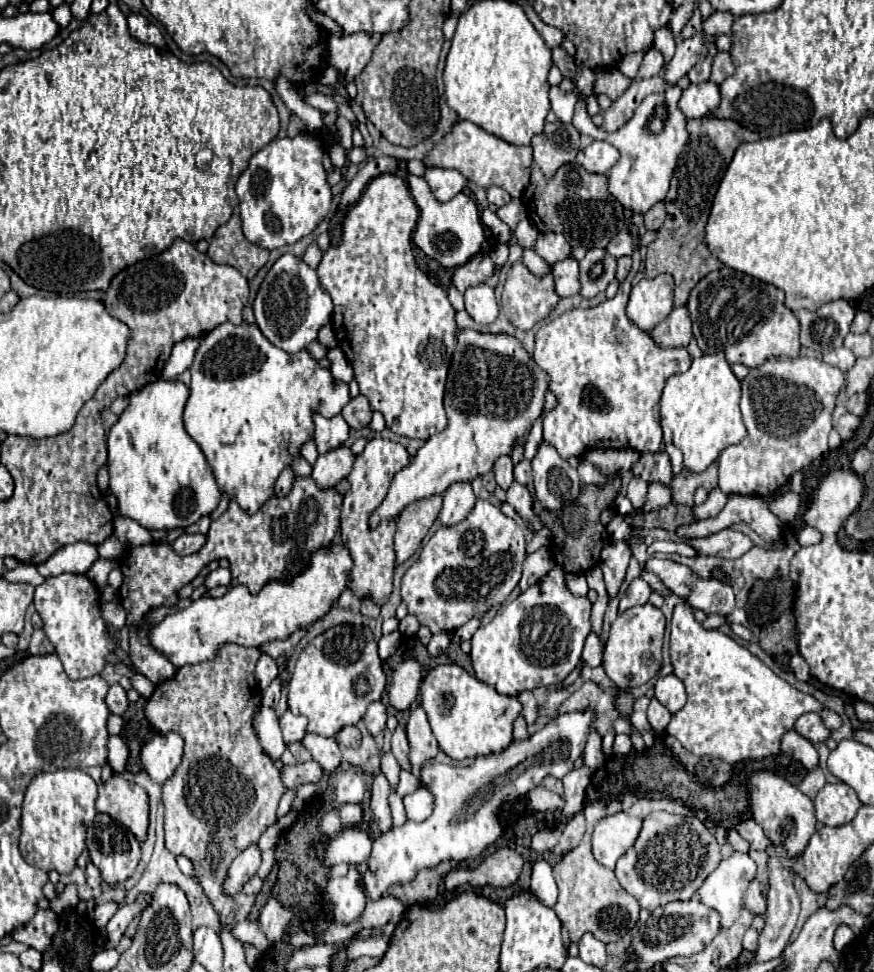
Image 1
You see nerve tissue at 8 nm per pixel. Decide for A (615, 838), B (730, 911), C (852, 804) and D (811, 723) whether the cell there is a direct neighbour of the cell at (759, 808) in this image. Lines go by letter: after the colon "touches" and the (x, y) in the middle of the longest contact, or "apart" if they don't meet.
A: apart
B: apart
C: touches (815, 811)
D: apart

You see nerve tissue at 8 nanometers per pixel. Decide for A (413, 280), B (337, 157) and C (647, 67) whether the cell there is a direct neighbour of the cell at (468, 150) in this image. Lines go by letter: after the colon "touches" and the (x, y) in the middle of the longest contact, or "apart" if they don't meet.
A: apart
B: apart
C: apart

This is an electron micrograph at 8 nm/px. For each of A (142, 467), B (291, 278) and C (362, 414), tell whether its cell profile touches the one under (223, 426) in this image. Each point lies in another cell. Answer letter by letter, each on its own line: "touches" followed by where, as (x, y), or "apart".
A: touches (199, 445)
B: touches (273, 343)
C: touches (345, 405)

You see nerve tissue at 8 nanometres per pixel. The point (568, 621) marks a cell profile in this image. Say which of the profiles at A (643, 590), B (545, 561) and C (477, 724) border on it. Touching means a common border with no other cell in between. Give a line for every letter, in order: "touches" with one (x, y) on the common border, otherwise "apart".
A: apart
B: touches (538, 580)
C: touches (494, 687)

